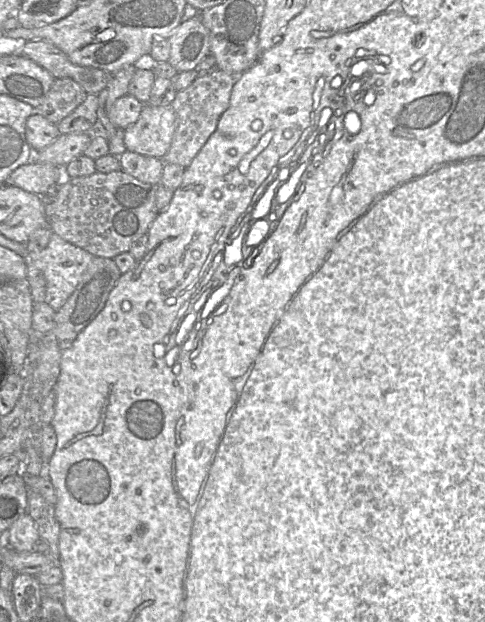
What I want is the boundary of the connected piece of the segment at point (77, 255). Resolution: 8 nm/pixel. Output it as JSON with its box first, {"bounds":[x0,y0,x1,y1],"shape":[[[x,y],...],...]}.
{"bounds":[40,232,93,312],"shape":[[[52,232],[47,247],[40,253],[46,280],[45,302],[56,312],[76,289],[93,260],[88,251]]]}

